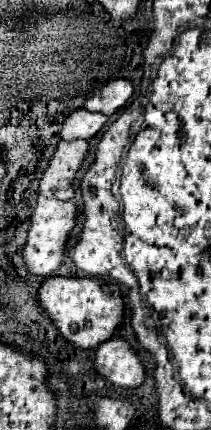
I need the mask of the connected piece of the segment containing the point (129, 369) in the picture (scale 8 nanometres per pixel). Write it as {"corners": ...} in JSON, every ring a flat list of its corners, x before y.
{"corners":[[114,336,96,348,94,366,100,376,122,388,138,388,146,380,146,370,140,356,120,336]]}

